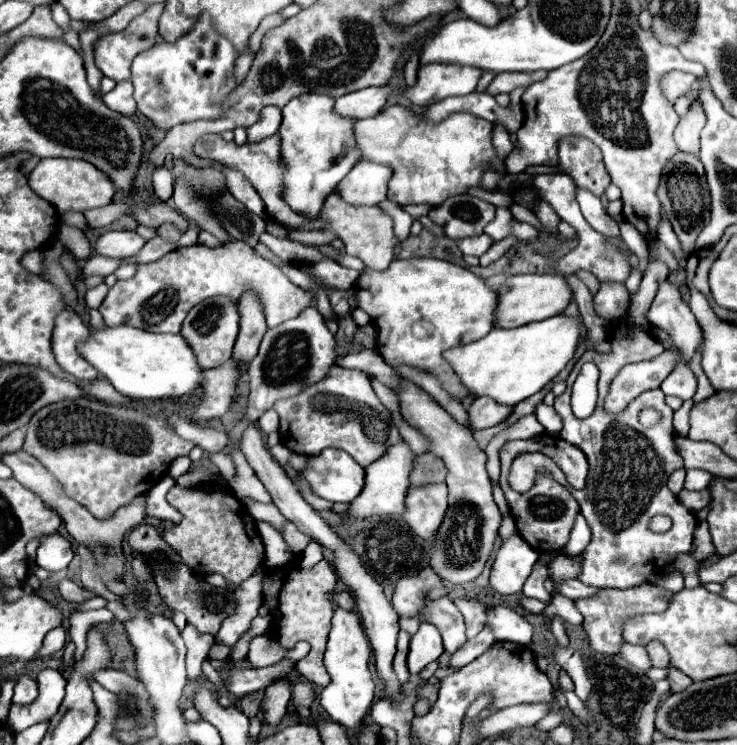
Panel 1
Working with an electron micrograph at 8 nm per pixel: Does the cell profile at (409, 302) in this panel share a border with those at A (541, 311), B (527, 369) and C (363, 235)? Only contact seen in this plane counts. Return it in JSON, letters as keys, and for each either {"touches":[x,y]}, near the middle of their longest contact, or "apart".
{"A":{"touches":[494,307]},"B":{"touches":[450,365]},"C":{"touches":[382,269]}}

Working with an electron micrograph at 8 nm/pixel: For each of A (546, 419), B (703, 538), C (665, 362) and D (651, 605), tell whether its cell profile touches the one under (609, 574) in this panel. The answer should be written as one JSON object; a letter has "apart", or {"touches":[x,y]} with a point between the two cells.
{"A":{"touches":[560,416]},"B":{"touches":[692,537]},"C":{"touches":[635,396]},"D":{"touches":[624,588]}}

